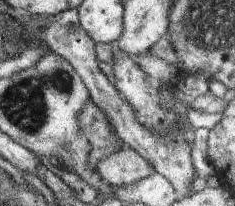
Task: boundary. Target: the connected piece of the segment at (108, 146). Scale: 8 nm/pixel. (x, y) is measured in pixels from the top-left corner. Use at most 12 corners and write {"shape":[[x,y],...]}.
{"shape":[[89,99],[77,126],[89,142],[87,164],[95,164],[124,143]]}

